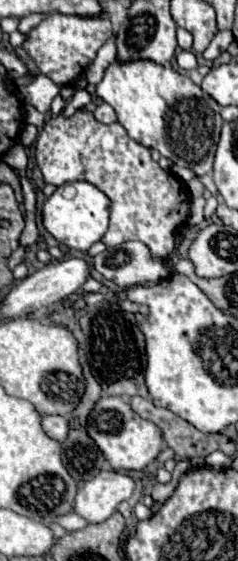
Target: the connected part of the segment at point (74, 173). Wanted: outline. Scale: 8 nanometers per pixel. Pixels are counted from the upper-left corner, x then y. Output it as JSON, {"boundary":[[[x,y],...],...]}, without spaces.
{"boundary":[[[82,109],[70,119],[54,115],[38,135],[34,155],[46,183],[58,187],[68,181],[88,181],[110,199],[110,225],[102,237],[106,247],[142,241],[154,259],[166,259],[174,251],[176,231],[190,215],[190,197],[184,185],[164,171],[144,145],[130,139],[118,121],[104,125]]]}

